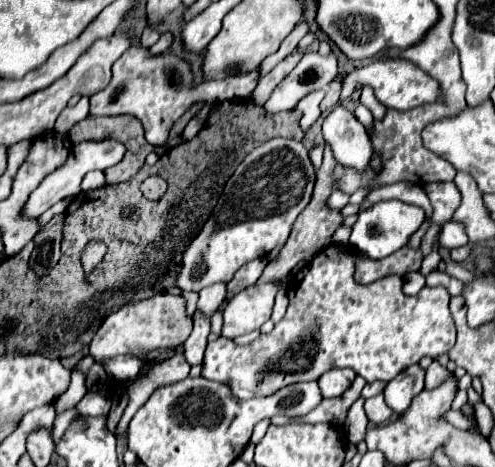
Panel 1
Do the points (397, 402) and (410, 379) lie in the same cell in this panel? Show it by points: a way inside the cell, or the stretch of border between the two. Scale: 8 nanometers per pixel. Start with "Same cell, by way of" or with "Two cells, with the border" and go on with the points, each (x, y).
Same cell, by way of (397, 392)

